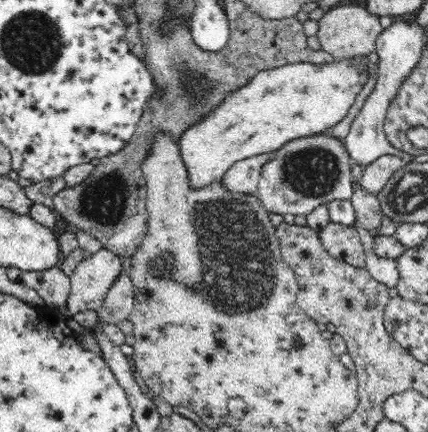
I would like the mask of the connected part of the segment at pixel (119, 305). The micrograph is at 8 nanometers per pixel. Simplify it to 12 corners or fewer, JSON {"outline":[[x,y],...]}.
{"outline":[[132,257],[104,297],[98,317],[118,325],[130,321],[134,285],[128,277]]}

